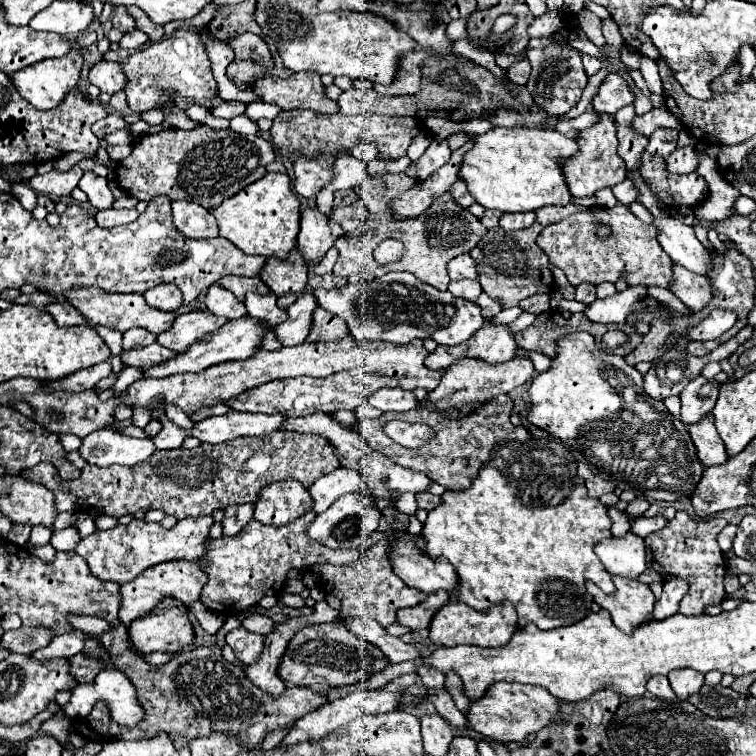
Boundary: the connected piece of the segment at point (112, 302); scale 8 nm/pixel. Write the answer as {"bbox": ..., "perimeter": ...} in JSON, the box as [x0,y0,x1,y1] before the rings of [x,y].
{"bbox":[65,287,175,335],"perimeter":[[[79,287],[79,289],[71,289],[65,293],[67,301],[85,317],[87,325],[95,327],[95,325],[103,325],[109,329],[117,329],[121,333],[125,333],[127,329],[133,327],[145,327],[151,333],[159,335],[163,331],[167,331],[173,321],[175,321],[175,313],[167,313],[167,311],[155,311],[153,307],[149,307],[143,299],[143,295],[139,293],[129,293],[129,295],[117,295],[117,293],[107,293],[103,289],[95,289],[95,287]]]}

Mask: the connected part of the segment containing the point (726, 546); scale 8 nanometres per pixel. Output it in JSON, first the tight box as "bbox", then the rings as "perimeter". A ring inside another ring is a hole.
{"bbox":[719,525,735,553],"perimeter":[[[727,525],[721,533],[719,533],[719,547],[721,547],[721,551],[725,553],[725,551],[729,551],[731,549],[731,543],[733,543],[733,537],[735,537],[735,525]]]}

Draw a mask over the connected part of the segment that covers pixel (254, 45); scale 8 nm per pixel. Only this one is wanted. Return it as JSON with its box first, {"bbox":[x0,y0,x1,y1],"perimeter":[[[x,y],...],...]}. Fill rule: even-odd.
{"bbox":[227,33,271,65],"perimeter":[[[243,33],[243,35],[237,35],[237,37],[229,39],[227,43],[233,47],[235,59],[255,59],[255,61],[265,63],[265,65],[271,63],[271,55],[269,55],[267,43],[259,35]]]}

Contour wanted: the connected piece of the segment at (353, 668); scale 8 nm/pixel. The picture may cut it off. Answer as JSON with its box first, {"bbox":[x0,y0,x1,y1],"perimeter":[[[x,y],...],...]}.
{"bbox":[279,621,389,695],"perimeter":[[[333,621],[303,627],[291,637],[279,665],[279,677],[287,685],[319,687],[319,693],[325,695],[327,689],[361,683],[375,675],[377,671],[383,671],[387,665],[389,659],[379,651],[379,647],[357,637],[353,631],[345,627],[343,621]]]}

